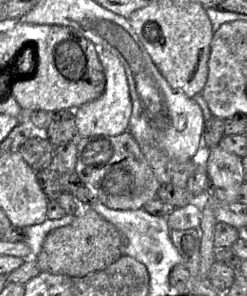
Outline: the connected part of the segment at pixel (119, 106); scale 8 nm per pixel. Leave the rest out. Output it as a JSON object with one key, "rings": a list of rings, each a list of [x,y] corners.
{"rings":[[[98,49],[98,56],[104,69],[106,88],[98,99],[74,110],[78,137],[117,136],[128,131],[129,128],[132,101],[125,68],[120,60],[107,50]]]}

